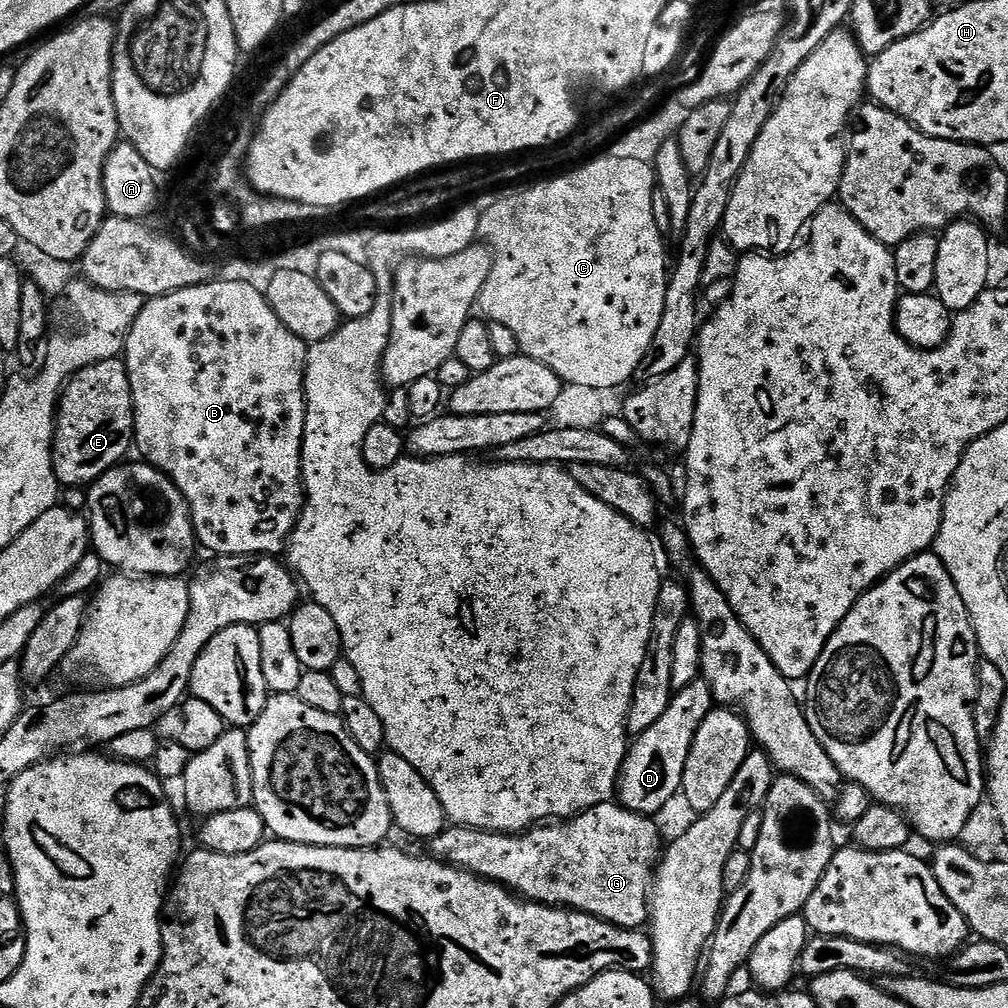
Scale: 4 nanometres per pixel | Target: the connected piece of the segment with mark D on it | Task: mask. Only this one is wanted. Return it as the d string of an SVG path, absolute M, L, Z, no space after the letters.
M704 679L690 682L690 686L679 689L666 706L666 714L650 726L641 736L631 741L628 756L620 768L618 781L618 803L631 812L655 817L672 799L677 799L682 786L682 774L686 770L686 758L690 746L694 746L694 734L702 726L702 718L714 707L712 691Z

